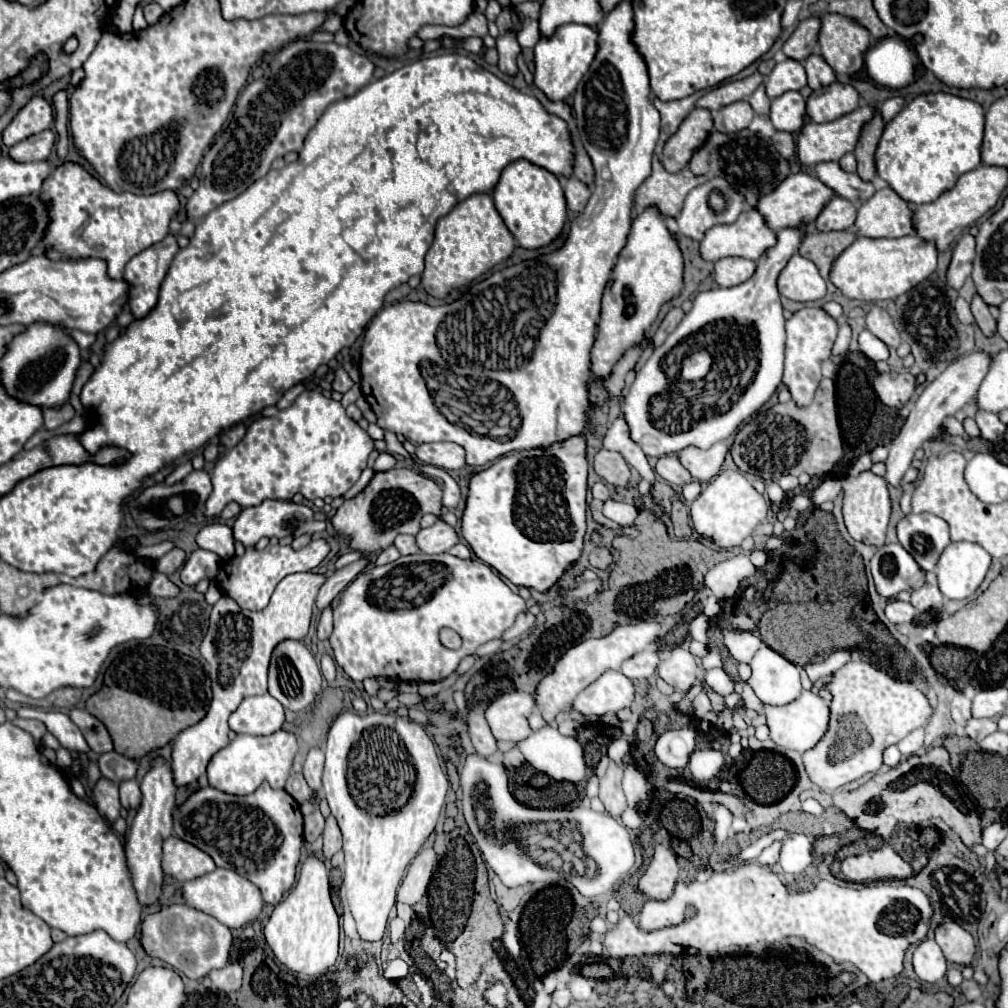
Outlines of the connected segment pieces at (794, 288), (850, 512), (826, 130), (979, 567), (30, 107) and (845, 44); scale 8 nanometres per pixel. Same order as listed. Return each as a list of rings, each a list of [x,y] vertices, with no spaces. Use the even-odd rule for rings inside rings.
[[[795,253],[789,259],[787,267],[781,271],[777,287],[783,297],[799,303],[819,301],[827,293],[825,279],[819,275],[815,263],[807,257],[801,257],[799,253]]]
[[[865,471],[857,477],[845,477],[843,479],[843,519],[849,535],[857,541],[863,541],[865,545],[871,547],[883,547],[885,543],[885,531],[889,525],[889,515],[891,515],[891,503],[889,503],[889,493],[887,493],[887,481],[883,477],[873,475],[871,471]]]
[[[863,105],[843,117],[839,117],[839,121],[829,121],[829,123],[807,123],[797,137],[797,155],[799,161],[803,165],[817,165],[819,161],[839,161],[845,153],[855,151],[857,141],[861,137],[861,131],[865,127],[865,123],[869,123],[873,117],[877,115],[877,107],[875,105]]]
[[[959,541],[951,543],[939,557],[935,575],[939,589],[949,599],[967,599],[983,583],[991,555],[975,543]]]
[[[33,97],[3,131],[3,143],[11,147],[33,133],[49,129],[51,125],[53,125],[53,107],[43,97]]]
[[[837,13],[821,19],[819,49],[821,57],[835,73],[855,75],[863,67],[865,51],[871,45],[871,35],[861,25]]]

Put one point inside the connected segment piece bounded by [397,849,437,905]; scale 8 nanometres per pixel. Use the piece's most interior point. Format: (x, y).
(414, 886)

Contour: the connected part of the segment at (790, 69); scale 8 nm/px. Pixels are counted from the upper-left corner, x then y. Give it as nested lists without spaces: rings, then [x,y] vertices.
[[[785,59],[775,65],[775,69],[767,79],[767,97],[775,99],[787,91],[799,91],[805,85],[807,85],[807,77],[803,65],[799,61]]]

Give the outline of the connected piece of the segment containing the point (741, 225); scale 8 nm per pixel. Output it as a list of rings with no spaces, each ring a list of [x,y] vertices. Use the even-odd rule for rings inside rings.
[[[745,209],[735,223],[717,225],[715,229],[711,229],[711,233],[707,233],[707,237],[701,241],[699,249],[701,249],[703,259],[707,261],[719,261],[723,257],[745,257],[745,259],[757,261],[765,251],[775,247],[775,243],[777,243],[777,235],[767,225],[763,215],[757,209]]]

